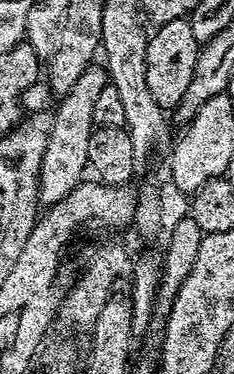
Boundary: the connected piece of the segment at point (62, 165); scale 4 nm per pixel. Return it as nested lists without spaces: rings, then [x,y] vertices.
[[[91,65],[86,69],[68,95],[59,100],[57,111],[53,112],[52,131],[49,133],[48,147],[41,161],[41,175],[38,181],[39,202],[46,207],[52,206],[80,184],[87,172],[88,141],[95,128],[93,108],[109,77],[103,66]]]

